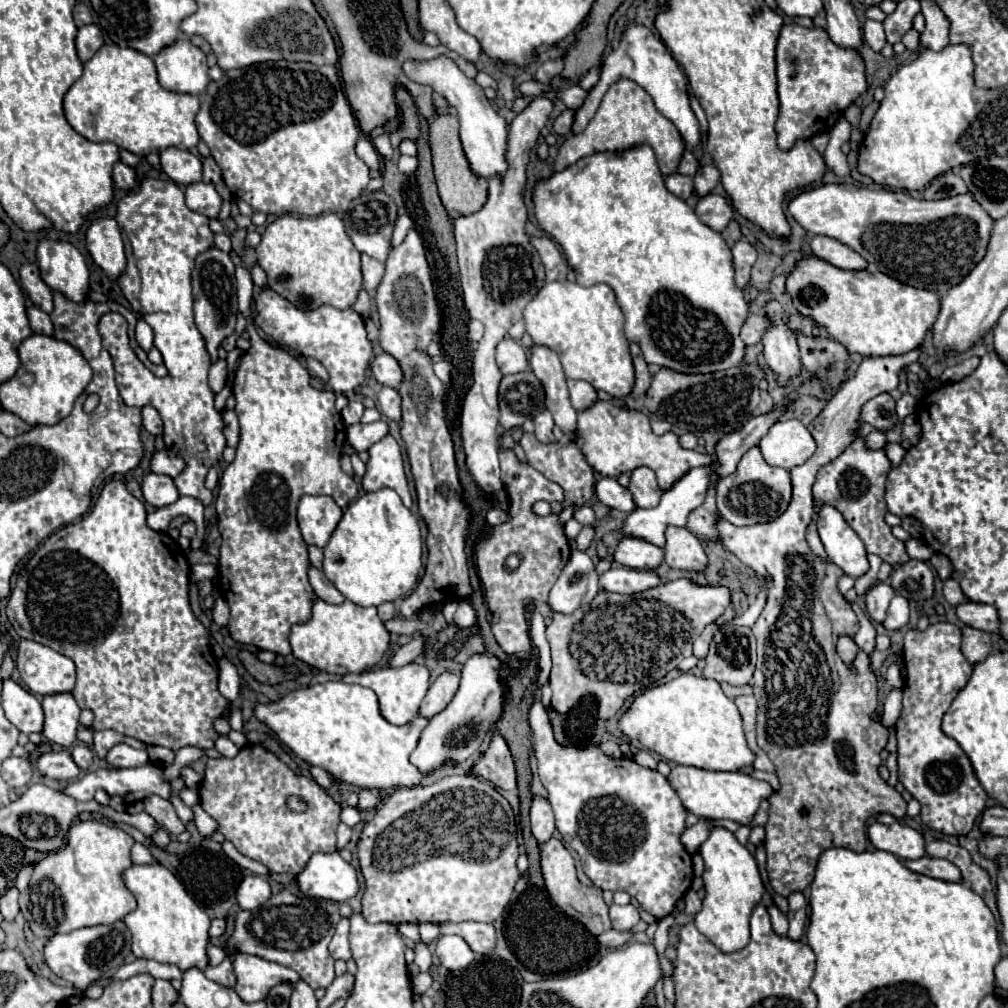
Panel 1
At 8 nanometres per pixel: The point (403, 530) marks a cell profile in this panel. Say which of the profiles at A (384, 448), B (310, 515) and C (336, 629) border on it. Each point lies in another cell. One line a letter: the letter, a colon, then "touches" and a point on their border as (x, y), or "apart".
A: touches (393, 491)
B: touches (334, 529)
C: touches (360, 605)

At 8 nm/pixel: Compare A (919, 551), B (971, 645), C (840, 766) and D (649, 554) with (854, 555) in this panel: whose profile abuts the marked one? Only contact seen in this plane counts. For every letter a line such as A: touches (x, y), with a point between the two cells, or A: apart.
A: apart
B: apart
C: touches (838, 566)
D: apart

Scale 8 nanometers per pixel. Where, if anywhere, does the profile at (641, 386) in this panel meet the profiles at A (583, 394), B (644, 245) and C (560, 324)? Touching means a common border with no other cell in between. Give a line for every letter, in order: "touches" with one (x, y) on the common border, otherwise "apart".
A: apart
B: touches (640, 350)
C: touches (633, 367)

